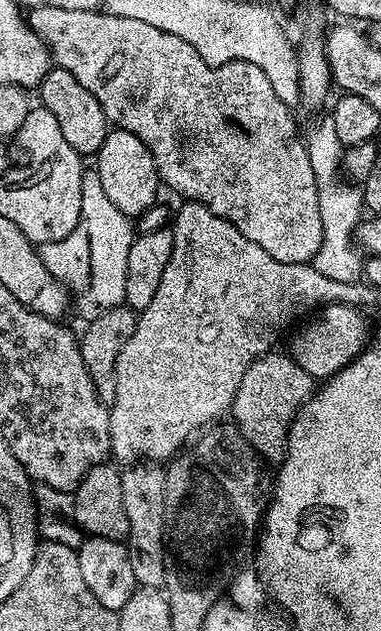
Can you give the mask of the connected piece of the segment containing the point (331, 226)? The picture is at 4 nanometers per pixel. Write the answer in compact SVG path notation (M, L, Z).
M323 124L319 130L312 131L310 135L307 133L304 141L312 172L316 176L322 221L322 243L312 264L316 272L324 272L324 276L331 280L357 282L364 274L364 258L354 240L354 231L358 229L359 221L364 214L361 189L340 176L344 147L333 126Z

